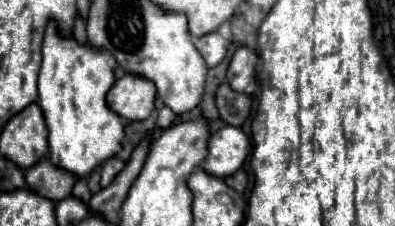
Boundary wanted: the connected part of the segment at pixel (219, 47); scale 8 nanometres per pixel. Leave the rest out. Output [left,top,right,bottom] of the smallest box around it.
[193,32,231,68]

